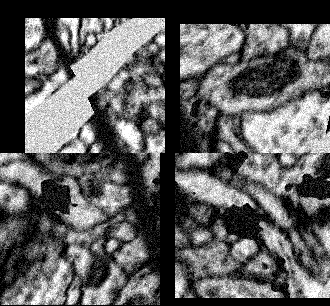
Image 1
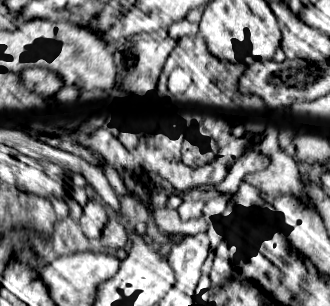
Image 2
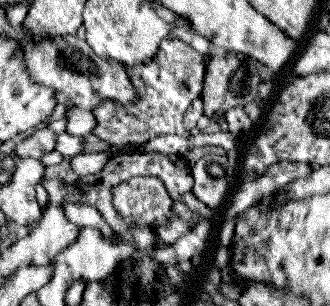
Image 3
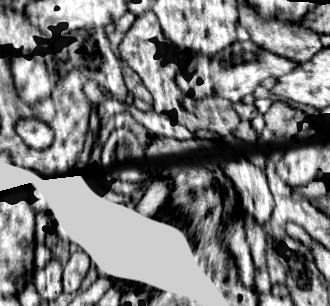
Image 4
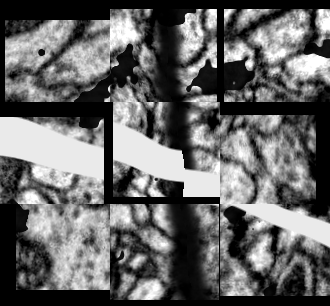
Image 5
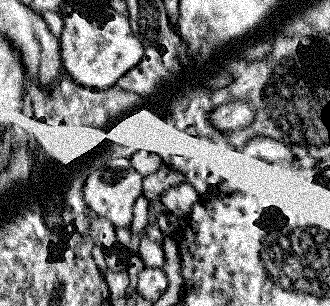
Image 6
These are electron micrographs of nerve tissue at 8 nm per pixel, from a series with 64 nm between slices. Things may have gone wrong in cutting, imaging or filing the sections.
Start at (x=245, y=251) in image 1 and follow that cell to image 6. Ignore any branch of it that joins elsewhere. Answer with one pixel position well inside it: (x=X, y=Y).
(x=151, y=282)

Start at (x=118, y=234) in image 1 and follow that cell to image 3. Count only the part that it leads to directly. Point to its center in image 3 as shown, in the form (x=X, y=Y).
(x=189, y=120)

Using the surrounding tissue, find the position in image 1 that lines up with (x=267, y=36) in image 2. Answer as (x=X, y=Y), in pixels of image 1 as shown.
(x=226, y=44)

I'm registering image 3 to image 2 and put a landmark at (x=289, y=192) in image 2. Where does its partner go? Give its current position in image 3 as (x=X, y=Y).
(x=49, y=243)

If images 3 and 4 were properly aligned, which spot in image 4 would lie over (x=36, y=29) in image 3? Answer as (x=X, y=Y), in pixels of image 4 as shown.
(x=303, y=46)

